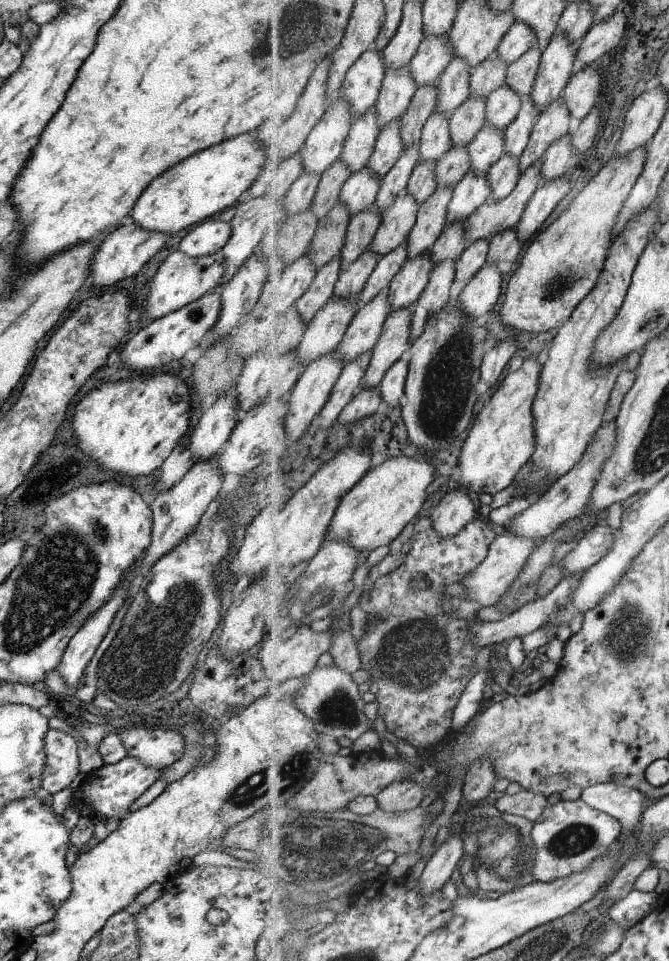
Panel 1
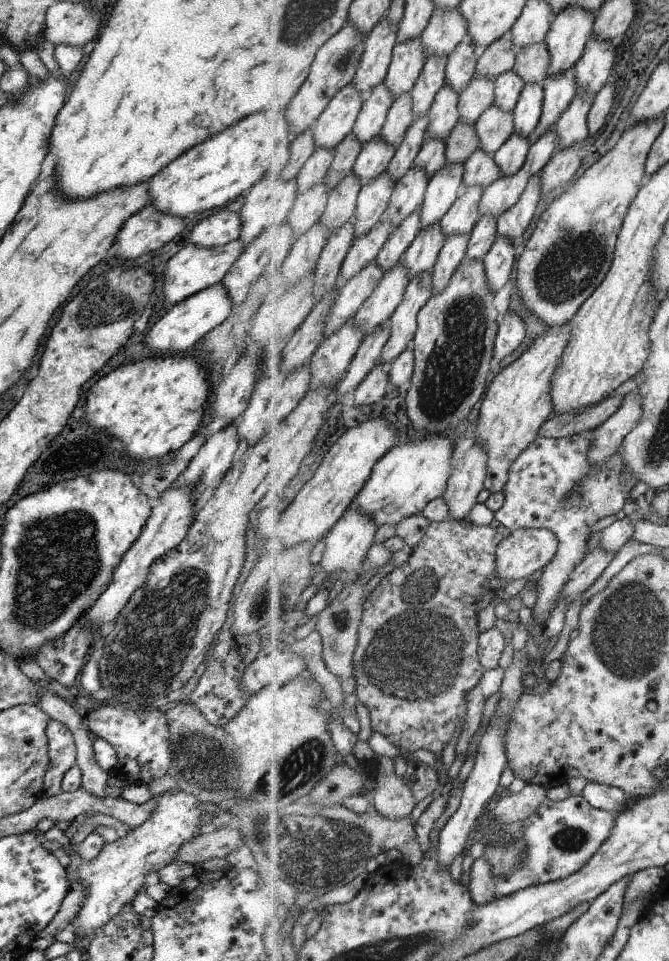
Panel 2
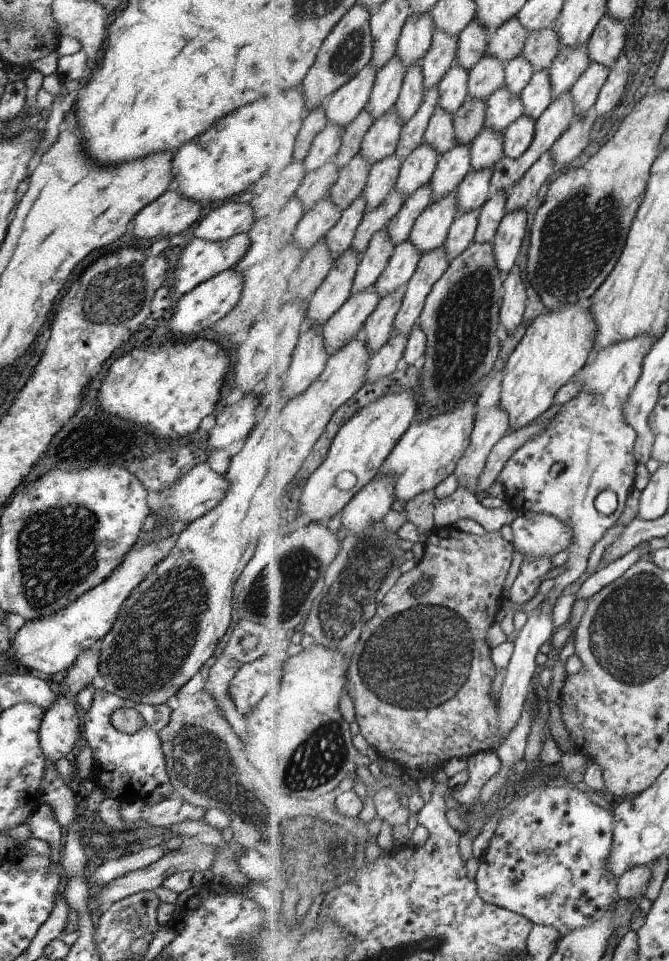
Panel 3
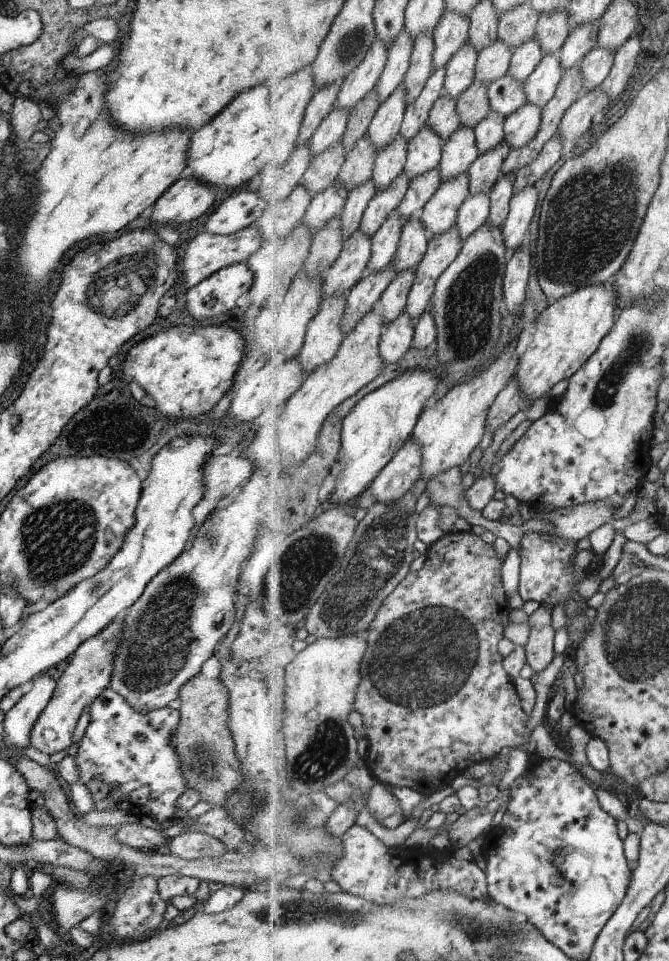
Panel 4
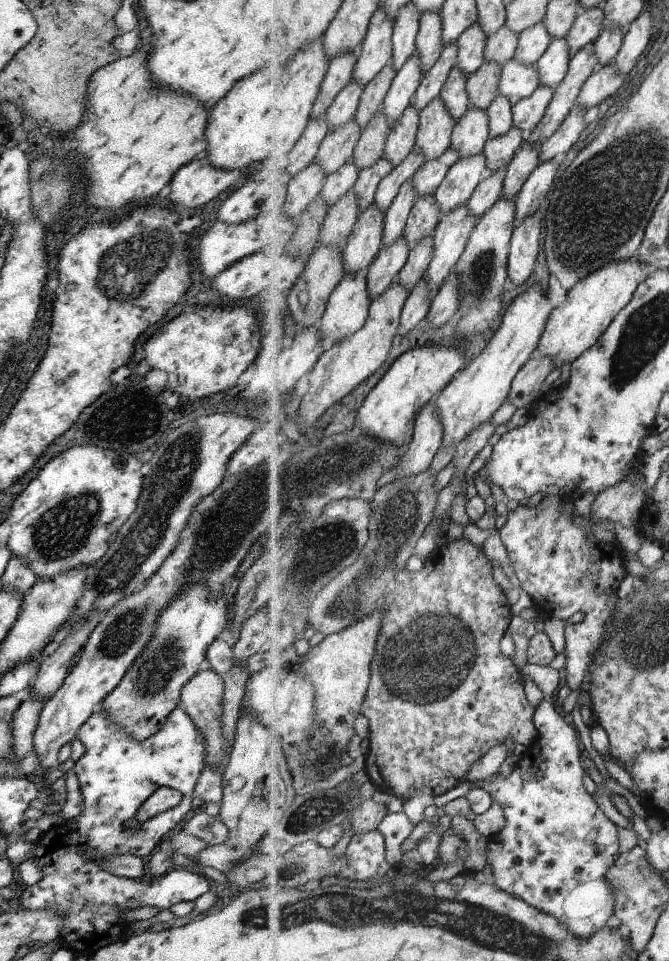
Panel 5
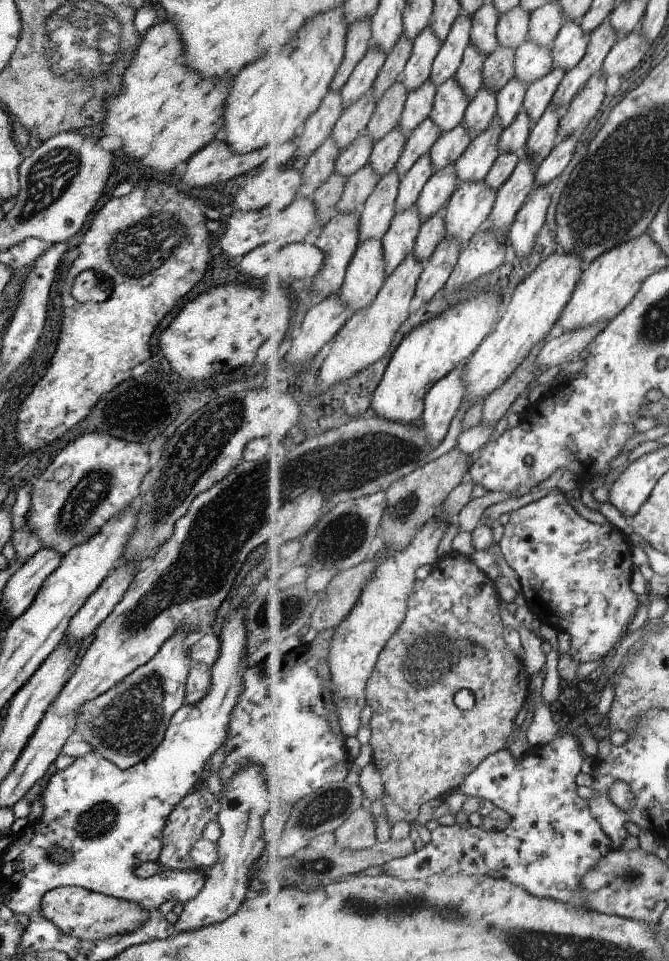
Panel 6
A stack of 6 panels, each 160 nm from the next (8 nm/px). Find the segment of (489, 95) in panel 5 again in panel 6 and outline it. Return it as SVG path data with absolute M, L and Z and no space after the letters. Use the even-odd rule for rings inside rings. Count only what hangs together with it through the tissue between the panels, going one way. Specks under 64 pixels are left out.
M501 46L484 64L484 86L498 93L516 74L516 48Z

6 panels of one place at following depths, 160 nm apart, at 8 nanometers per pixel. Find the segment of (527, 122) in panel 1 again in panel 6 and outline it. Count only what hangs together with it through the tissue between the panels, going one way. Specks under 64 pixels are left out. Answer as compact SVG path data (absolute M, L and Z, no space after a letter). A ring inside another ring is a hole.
M581 20L563 25L553 44L554 66L571 70L587 52L590 34L585 32Z

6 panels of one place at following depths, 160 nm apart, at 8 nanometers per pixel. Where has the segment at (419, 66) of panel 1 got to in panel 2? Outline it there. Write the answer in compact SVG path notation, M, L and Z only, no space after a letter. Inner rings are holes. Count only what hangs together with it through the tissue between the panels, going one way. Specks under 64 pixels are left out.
M436 9L422 34L426 58L434 54L449 56L468 38L468 22L457 9Z

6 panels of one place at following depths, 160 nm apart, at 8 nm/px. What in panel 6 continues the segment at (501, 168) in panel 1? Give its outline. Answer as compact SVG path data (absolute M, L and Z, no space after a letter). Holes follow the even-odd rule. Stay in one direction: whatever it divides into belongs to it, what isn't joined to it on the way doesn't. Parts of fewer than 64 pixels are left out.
M554 66L545 76L527 86L523 110L531 115L533 123L545 114L547 107L553 102L565 73L566 68Z

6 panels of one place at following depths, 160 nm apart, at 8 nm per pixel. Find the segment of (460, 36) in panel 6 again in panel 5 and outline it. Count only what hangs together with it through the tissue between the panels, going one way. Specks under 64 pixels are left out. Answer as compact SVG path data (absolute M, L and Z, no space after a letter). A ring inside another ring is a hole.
M458 44L444 45L439 60L433 68L422 78L416 92L414 104L421 112L434 98L440 96L451 69L458 64Z

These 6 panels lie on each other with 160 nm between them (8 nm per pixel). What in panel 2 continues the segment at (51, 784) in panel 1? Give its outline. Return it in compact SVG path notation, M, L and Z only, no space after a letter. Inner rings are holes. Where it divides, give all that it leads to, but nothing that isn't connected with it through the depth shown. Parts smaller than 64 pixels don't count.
M50 719L44 730L46 736L48 767L42 778L43 797L58 795L59 783L67 769L74 764L76 737L61 722Z

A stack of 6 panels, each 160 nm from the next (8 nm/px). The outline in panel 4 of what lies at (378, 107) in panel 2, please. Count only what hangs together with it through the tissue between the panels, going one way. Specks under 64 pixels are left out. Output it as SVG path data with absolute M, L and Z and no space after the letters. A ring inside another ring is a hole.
M403 29L388 50L388 63L377 86L380 94L380 104L397 90L401 82L404 82L410 67L413 51L414 40Z

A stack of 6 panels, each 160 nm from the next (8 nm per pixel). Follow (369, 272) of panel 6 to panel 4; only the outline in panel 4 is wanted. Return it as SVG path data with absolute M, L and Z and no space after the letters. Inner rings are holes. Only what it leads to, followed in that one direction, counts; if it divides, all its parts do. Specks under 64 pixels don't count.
M333 295L322 300L319 314L309 323L304 345L298 356L305 375L327 364L339 352L347 334L343 323L348 307L347 295Z

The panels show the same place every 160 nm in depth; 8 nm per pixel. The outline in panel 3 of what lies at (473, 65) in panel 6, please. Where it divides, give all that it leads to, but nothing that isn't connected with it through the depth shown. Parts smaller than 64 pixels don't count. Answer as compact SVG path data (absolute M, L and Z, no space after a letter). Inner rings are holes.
M441 105L435 109L426 130L425 142L433 145L441 156L459 144L454 127L454 114L451 111L445 110Z

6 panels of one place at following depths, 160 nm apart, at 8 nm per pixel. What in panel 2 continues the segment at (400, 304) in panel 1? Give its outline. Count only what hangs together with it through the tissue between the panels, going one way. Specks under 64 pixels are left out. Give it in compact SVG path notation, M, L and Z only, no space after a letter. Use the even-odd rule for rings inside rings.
M440 221L428 229L420 229L417 238L403 256L410 272L410 280L418 274L433 272L446 239Z

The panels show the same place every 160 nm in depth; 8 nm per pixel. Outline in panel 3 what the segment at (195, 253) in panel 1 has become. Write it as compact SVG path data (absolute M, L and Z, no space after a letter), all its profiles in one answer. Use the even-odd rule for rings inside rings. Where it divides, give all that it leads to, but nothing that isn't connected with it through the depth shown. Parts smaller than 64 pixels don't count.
M246 197L233 198L211 207L199 220L193 236L206 241L224 241L237 233L247 233L253 221L249 200Z

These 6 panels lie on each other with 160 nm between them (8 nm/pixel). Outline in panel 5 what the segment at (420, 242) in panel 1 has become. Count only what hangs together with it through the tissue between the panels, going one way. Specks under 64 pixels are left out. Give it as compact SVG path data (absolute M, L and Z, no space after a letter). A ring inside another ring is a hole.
M473 107L456 122L452 132L451 148L460 152L460 158L472 157L485 148L490 138L489 117L486 110Z

